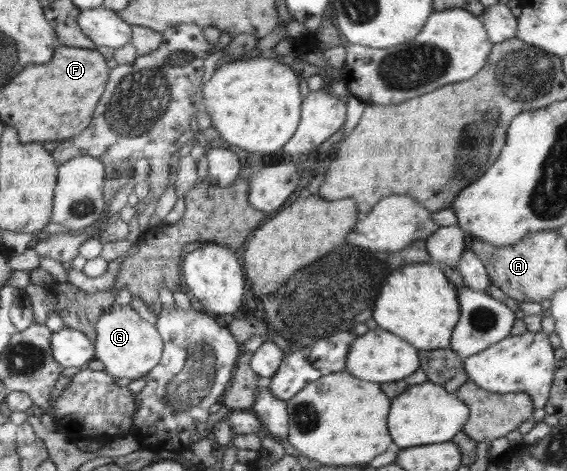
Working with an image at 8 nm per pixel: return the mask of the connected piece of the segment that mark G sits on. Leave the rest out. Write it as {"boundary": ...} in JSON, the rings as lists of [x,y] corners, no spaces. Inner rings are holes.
{"boundary":[[[114,305],[112,310],[101,315],[97,321],[97,359],[104,364],[104,371],[113,378],[127,377],[134,380],[144,377],[164,353],[164,340],[152,323],[142,319],[136,310],[129,305]]]}

